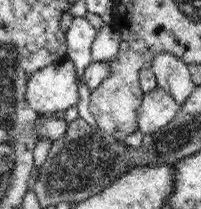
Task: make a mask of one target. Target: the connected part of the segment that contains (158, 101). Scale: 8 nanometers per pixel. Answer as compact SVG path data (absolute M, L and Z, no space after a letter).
M162 88L146 92L142 98L142 106L138 110L140 132L150 136L150 134L158 132L160 128L168 126L170 122L174 122L178 118L178 114L182 114L180 106L168 92L164 92Z

